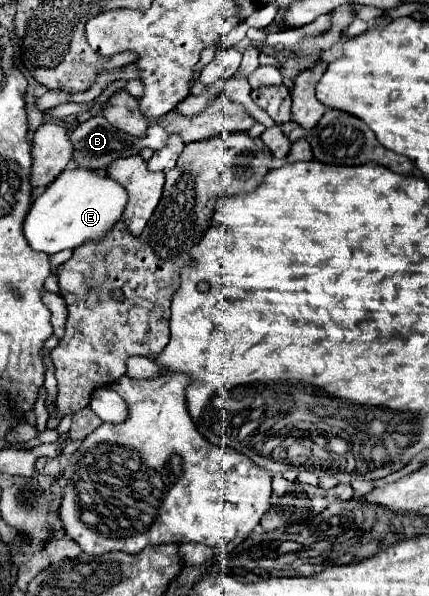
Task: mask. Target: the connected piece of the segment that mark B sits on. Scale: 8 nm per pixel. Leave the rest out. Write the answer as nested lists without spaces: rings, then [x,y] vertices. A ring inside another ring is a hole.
[[[94,116],[86,122],[82,122],[76,130],[72,130],[70,138],[72,138],[72,144],[74,144],[74,162],[76,166],[88,166],[88,168],[106,168],[110,162],[118,160],[118,158],[124,158],[124,156],[132,156],[132,154],[138,154],[142,148],[154,148],[154,150],[160,150],[166,140],[168,140],[168,132],[164,128],[164,124],[160,124],[158,120],[152,120],[150,122],[150,128],[148,128],[148,134],[144,138],[136,138],[136,136],[130,136],[130,134],[124,134],[124,132],[118,132],[104,116]]]

